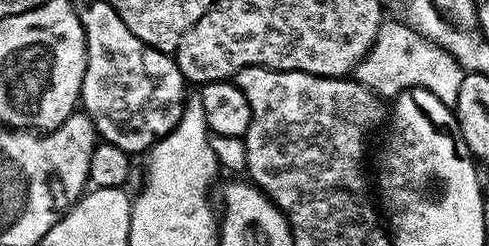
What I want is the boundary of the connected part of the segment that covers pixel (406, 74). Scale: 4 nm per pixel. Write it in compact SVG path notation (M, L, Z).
M384 19L372 48L356 66L353 78L376 95L397 97L403 90L427 89L449 107L456 107L465 71L443 48L422 37L398 19Z

